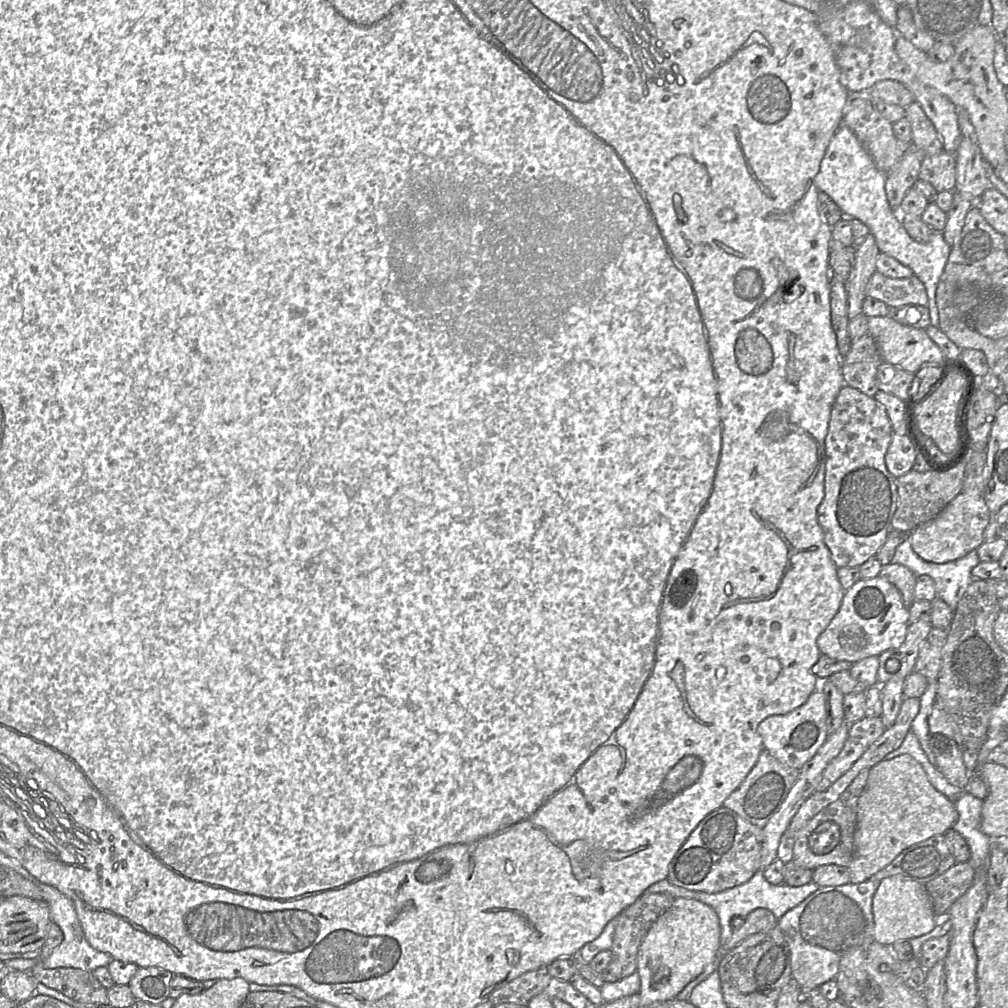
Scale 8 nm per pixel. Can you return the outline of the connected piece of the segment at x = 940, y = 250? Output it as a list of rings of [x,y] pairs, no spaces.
[[[841,125],[827,147],[814,184],[838,205],[844,217],[857,219],[868,227],[881,253],[909,267],[914,276],[923,282],[928,296],[927,308],[931,325],[938,327],[936,289],[948,261],[951,246],[945,241],[942,232],[933,232],[926,243],[917,242],[910,237],[902,217],[888,203],[885,192],[886,178],[887,174],[876,168],[856,135],[847,126]]]

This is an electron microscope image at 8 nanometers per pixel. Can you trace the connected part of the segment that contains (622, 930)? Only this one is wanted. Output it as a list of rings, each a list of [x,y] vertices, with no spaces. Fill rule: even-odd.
[[[652,893],[642,894],[633,904],[624,909],[616,917],[616,926],[613,935],[612,960],[600,972],[605,982],[617,982],[633,974],[637,970],[637,954],[639,947],[651,926],[674,903],[675,898],[669,894]]]

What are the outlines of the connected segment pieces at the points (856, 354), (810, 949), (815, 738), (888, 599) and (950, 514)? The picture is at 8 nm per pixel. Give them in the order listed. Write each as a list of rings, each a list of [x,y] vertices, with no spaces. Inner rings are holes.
[[[865,334],[853,342],[849,353],[842,358],[845,385],[873,397],[878,392],[876,374],[883,362],[874,339]]]
[[[867,880],[858,884],[848,883],[840,886],[832,886],[832,887],[822,887],[817,891],[808,896],[805,900],[803,900],[799,905],[794,907],[793,909],[786,912],[778,921],[777,927],[783,932],[786,942],[788,944],[791,956],[791,970],[792,970],[792,980],[799,986],[802,991],[807,991],[815,988],[819,988],[825,982],[830,980],[834,980],[838,970],[839,970],[839,962],[842,956],[853,947],[866,947],[869,943],[873,941],[873,929],[874,929],[874,920],[872,913],[872,900],[873,895],[875,894],[879,882],[874,880]]]
[[[818,687],[800,707],[786,715],[765,718],[758,726],[763,740],[763,750],[778,761],[800,770],[826,742],[828,734],[828,712],[823,691]]]
[[[880,576],[860,579],[844,592],[838,612],[819,635],[817,645],[821,654],[856,663],[899,647],[906,637],[909,617],[909,608],[904,605],[901,593],[892,583]]]
[[[959,493],[935,518],[911,532],[914,552],[923,560],[946,563],[964,557],[984,542],[984,531],[990,521],[990,512],[983,496]]]

